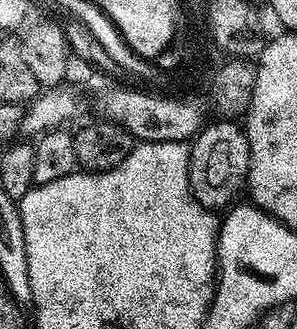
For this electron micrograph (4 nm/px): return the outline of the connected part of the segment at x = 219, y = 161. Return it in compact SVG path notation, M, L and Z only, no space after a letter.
M234 120L208 122L190 144L188 167L191 191L203 207L218 210L234 202L233 197L244 188L249 165L249 145L244 128Z

